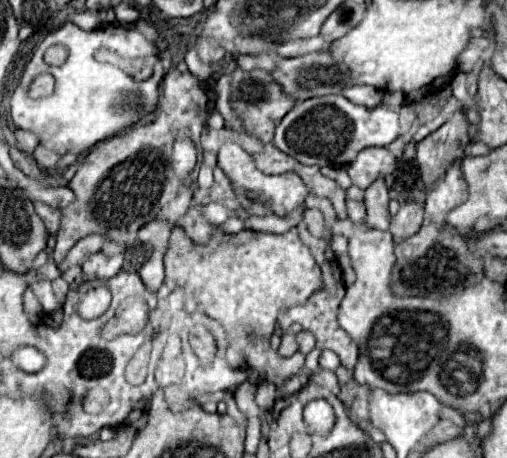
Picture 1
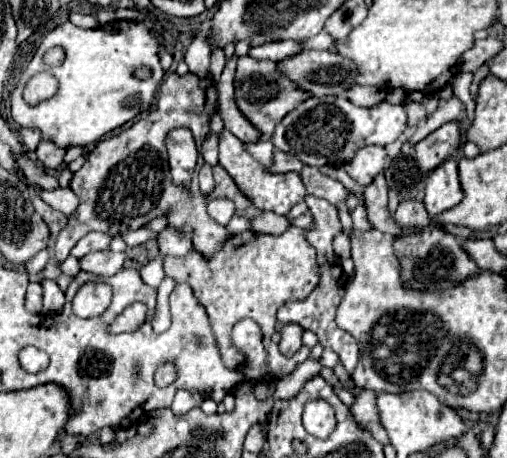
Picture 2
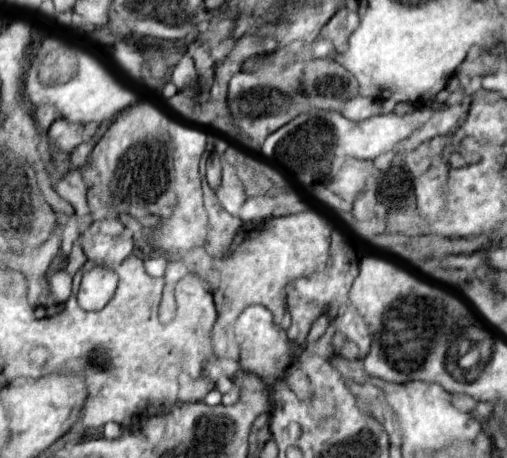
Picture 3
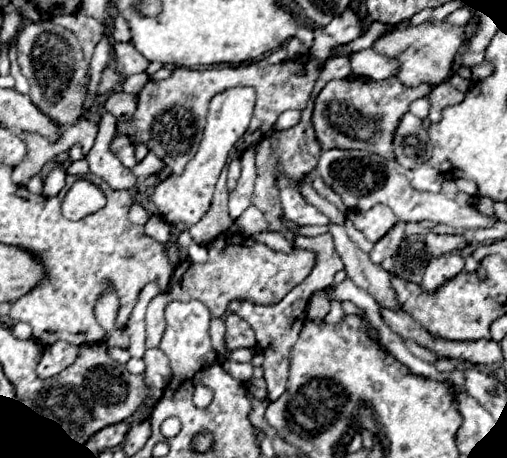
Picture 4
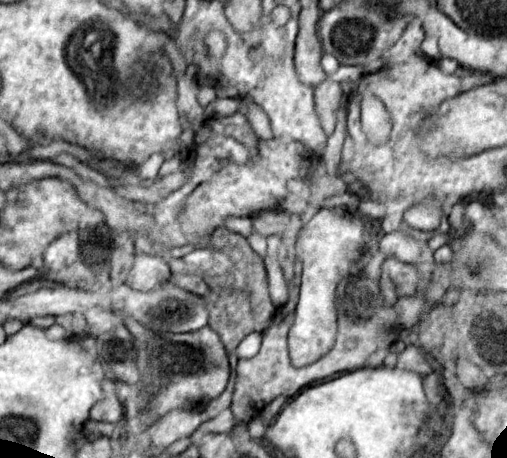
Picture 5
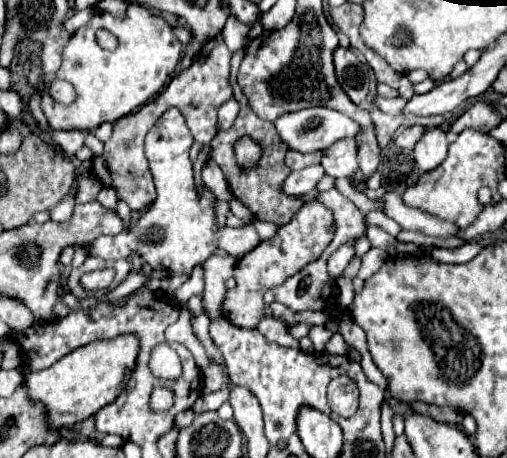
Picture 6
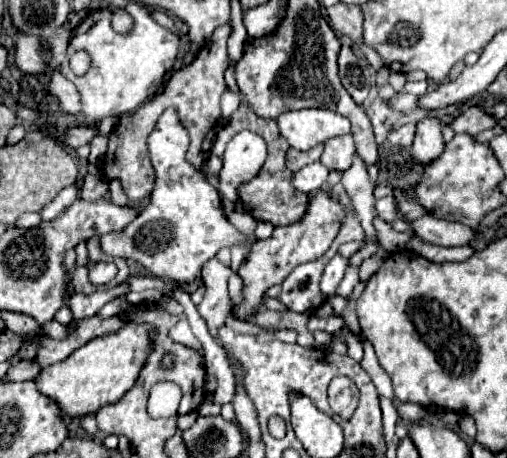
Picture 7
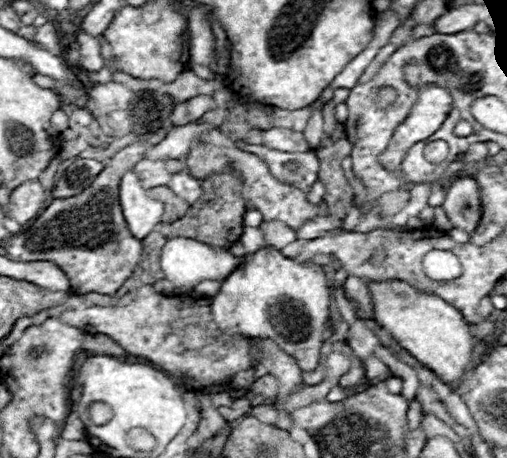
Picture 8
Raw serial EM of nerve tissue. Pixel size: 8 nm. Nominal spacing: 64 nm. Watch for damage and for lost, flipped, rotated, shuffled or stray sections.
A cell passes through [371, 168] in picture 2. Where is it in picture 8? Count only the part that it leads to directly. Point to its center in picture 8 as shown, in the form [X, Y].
[151, 173]

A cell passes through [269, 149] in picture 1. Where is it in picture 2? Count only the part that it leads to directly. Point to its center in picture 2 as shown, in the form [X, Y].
[283, 163]

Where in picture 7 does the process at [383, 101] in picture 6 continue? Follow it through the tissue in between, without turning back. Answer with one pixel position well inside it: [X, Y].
[406, 104]

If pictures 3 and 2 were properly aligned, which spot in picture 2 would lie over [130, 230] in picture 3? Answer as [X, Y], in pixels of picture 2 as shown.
[124, 239]

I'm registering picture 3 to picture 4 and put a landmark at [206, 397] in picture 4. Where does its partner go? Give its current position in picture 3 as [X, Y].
[308, 387]

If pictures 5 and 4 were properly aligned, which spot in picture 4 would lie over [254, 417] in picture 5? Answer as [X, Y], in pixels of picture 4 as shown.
[305, 48]

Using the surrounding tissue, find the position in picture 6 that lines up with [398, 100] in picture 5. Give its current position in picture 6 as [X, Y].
[149, 392]

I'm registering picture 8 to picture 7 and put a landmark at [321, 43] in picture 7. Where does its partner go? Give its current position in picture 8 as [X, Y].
[56, 219]

